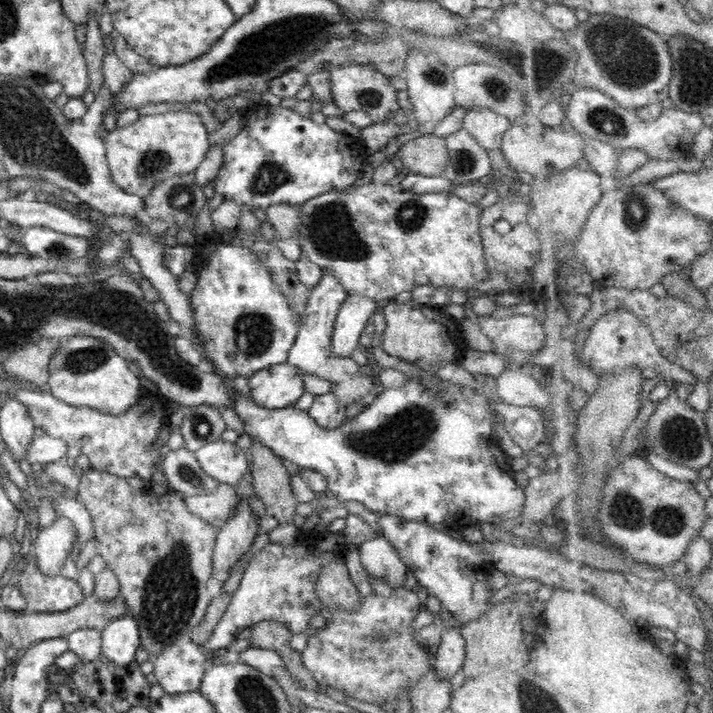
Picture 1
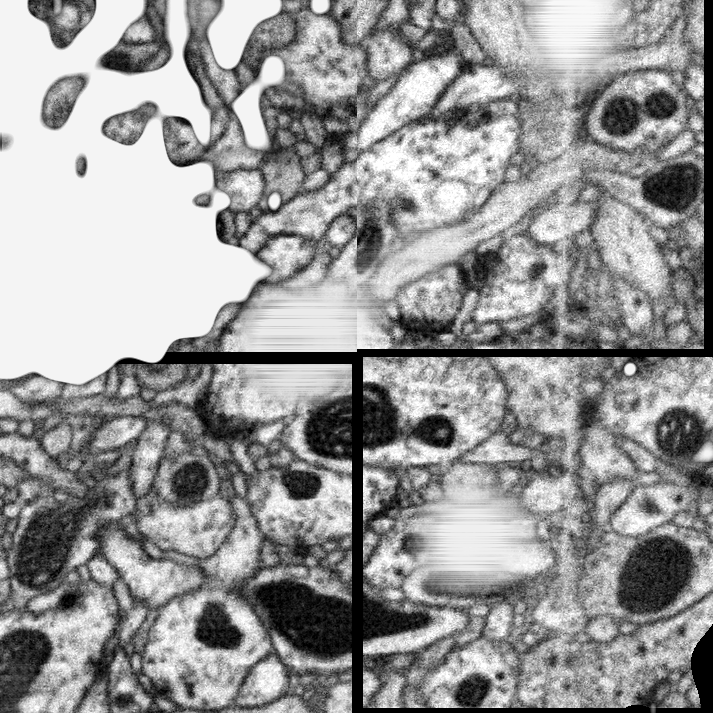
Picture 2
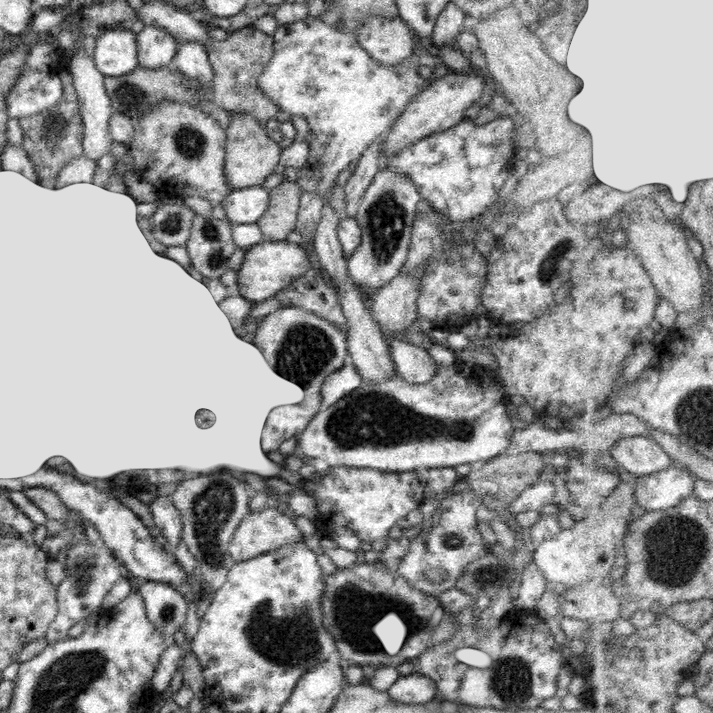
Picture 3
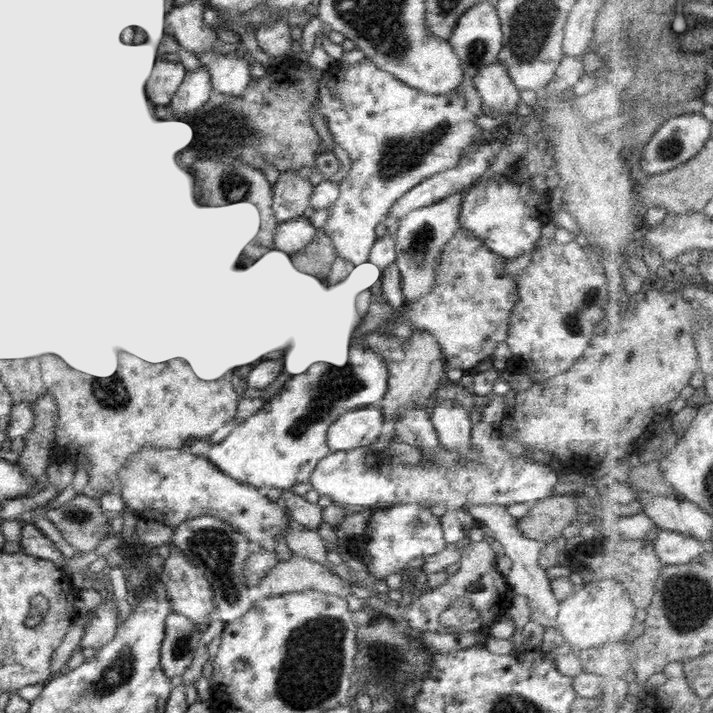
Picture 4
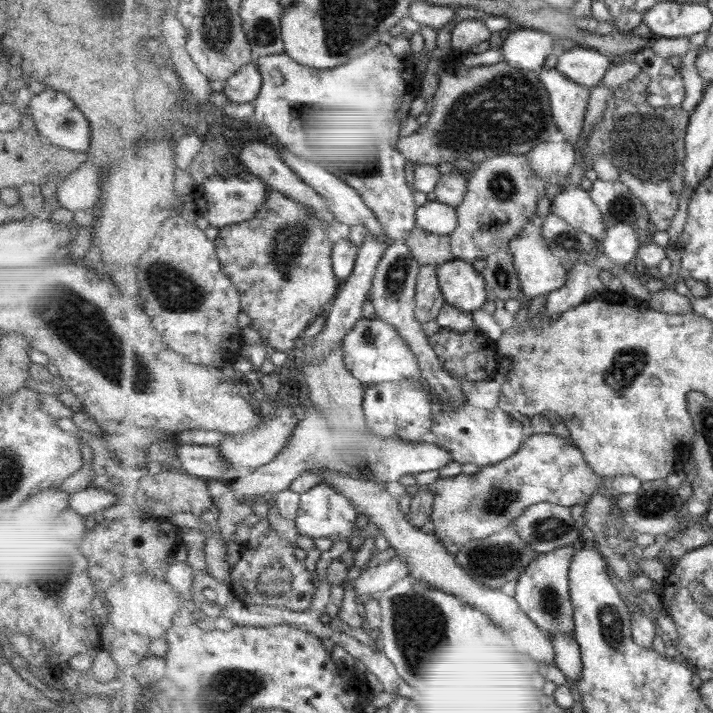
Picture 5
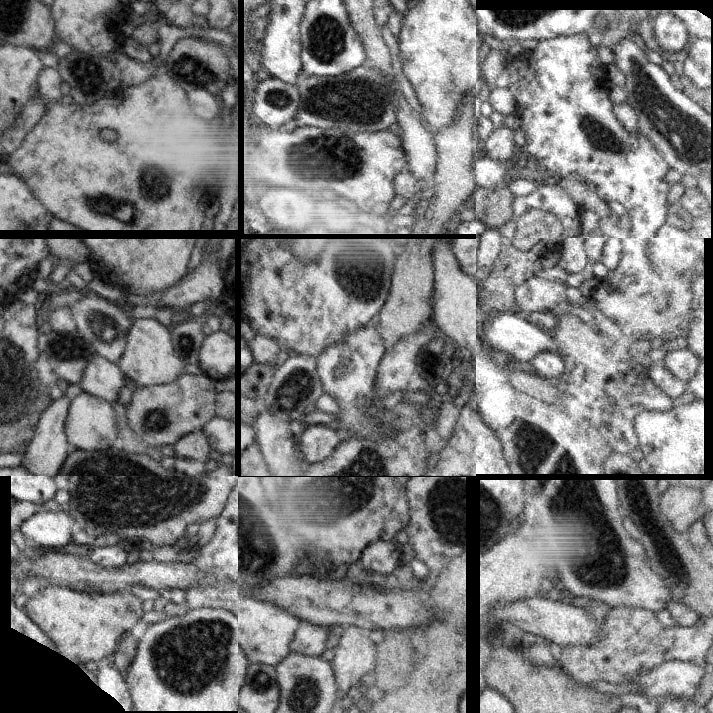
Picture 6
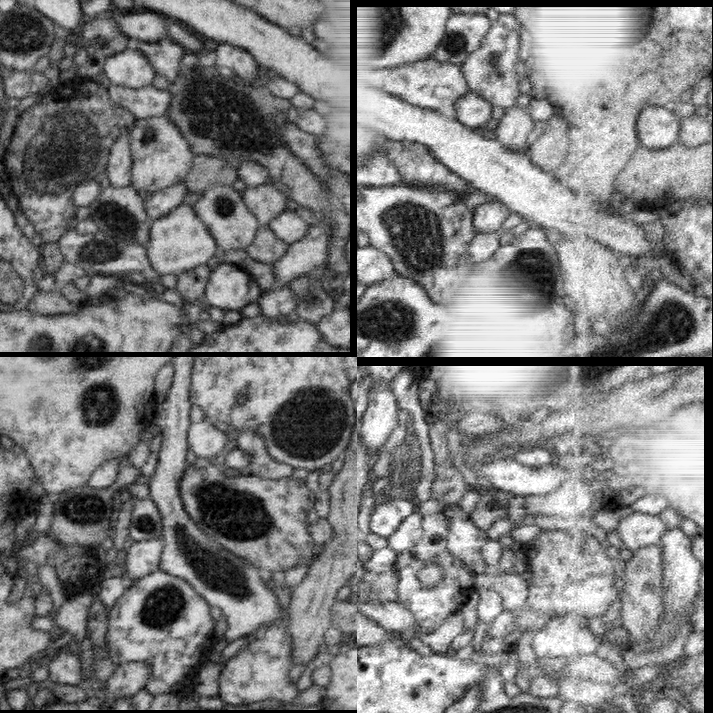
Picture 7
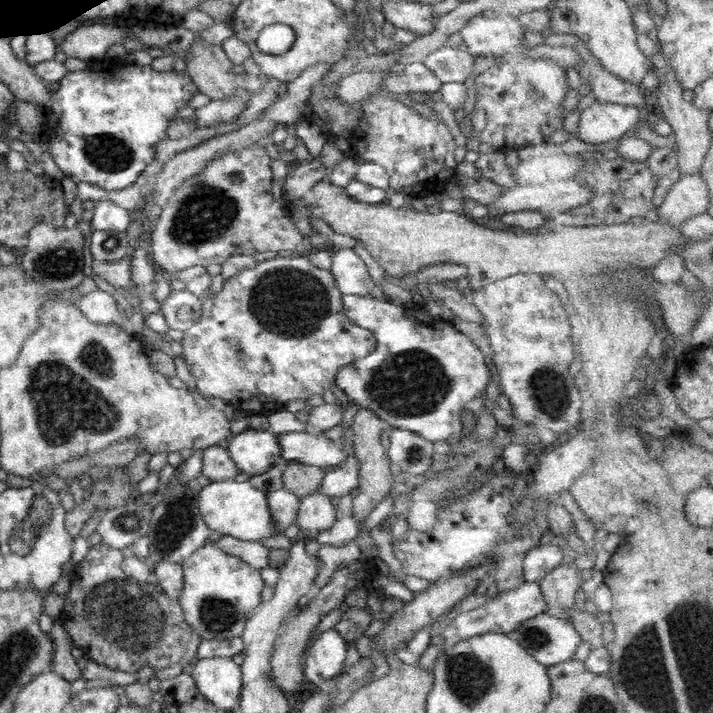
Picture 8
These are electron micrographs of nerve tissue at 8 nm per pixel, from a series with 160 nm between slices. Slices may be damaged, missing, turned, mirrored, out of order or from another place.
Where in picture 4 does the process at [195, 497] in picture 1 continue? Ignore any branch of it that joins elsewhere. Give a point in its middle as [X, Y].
[290, 196]

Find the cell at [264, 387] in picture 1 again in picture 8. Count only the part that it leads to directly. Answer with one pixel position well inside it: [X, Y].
[252, 451]

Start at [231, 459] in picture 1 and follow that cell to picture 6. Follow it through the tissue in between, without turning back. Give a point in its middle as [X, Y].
[224, 435]

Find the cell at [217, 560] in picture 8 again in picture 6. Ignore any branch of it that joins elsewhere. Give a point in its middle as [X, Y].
[90, 422]

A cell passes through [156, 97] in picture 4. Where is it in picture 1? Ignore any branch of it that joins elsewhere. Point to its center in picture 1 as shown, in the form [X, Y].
[118, 642]

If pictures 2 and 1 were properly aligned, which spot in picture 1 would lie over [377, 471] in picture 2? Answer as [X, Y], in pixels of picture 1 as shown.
[346, 173]

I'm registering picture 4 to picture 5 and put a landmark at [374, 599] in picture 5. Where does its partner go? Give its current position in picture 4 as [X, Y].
[364, 620]

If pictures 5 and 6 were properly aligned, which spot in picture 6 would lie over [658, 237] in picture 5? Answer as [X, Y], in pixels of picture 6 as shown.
[33, 302]

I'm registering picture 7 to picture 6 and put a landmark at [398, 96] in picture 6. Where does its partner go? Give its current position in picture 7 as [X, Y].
[252, 590]

